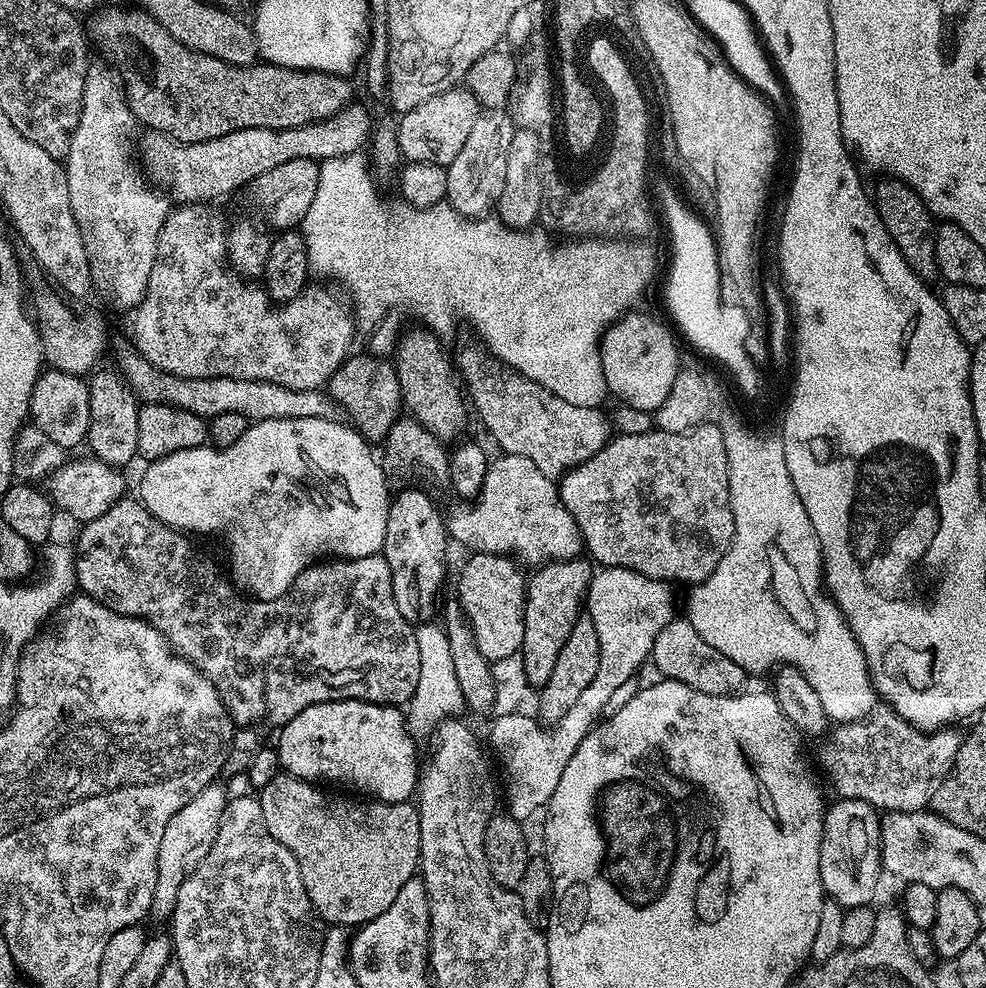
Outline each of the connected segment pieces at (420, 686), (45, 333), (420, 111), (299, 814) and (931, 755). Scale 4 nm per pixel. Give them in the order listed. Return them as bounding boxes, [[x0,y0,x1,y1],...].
[[406,622,465,738],[34,291,104,376],[396,86,480,165],[258,774,420,926],[819,706,962,812]]

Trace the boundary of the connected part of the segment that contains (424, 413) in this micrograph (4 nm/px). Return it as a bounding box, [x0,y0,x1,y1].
[394,326,470,442]

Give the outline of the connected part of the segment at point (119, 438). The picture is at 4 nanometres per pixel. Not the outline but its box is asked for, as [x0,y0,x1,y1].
[87,371,141,466]

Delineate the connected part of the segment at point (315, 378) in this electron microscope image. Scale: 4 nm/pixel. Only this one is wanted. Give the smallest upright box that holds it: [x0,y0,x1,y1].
[132,203,354,390]

